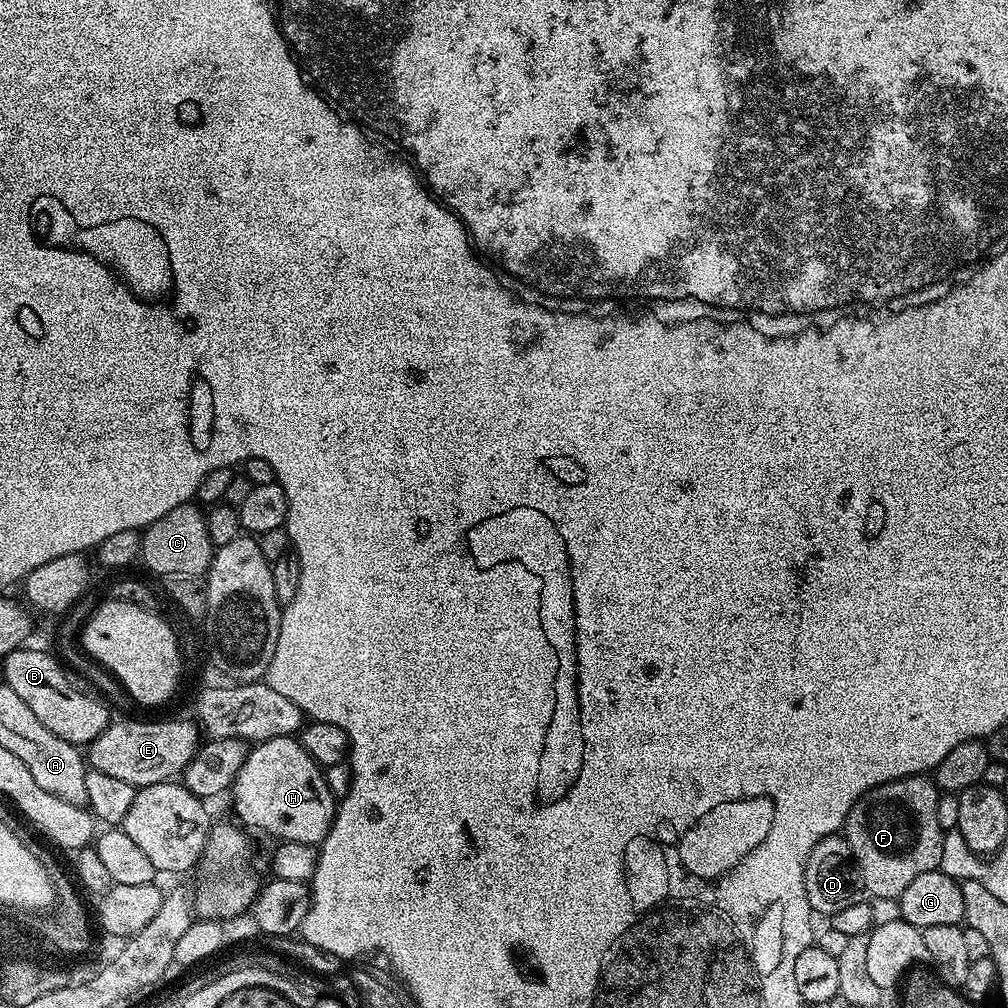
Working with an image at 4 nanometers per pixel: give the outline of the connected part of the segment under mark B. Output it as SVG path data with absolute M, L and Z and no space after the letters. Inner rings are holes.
M33 646L16 648L10 655L3 657L4 676L3 683L14 690L18 697L26 702L34 712L35 717L47 729L58 734L59 738L64 738L77 746L87 746L91 744L102 730L110 723L108 708L100 700L95 700L88 692L83 692L66 671L65 665L61 663L55 655L48 652L39 652Z

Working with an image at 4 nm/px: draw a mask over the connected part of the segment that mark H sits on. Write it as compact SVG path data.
M296 736L259 741L249 751L246 762L242 762L242 770L238 770L230 789L231 796L235 819L245 829L269 832L280 842L289 840L313 846L319 846L331 830L338 803L326 786L324 769L306 754Z

